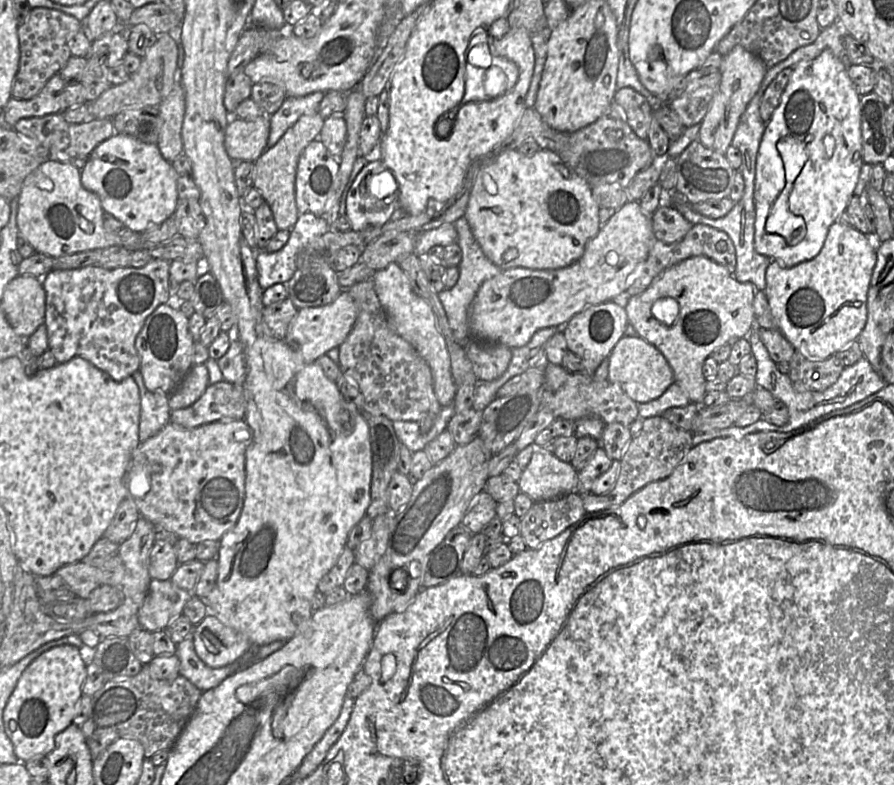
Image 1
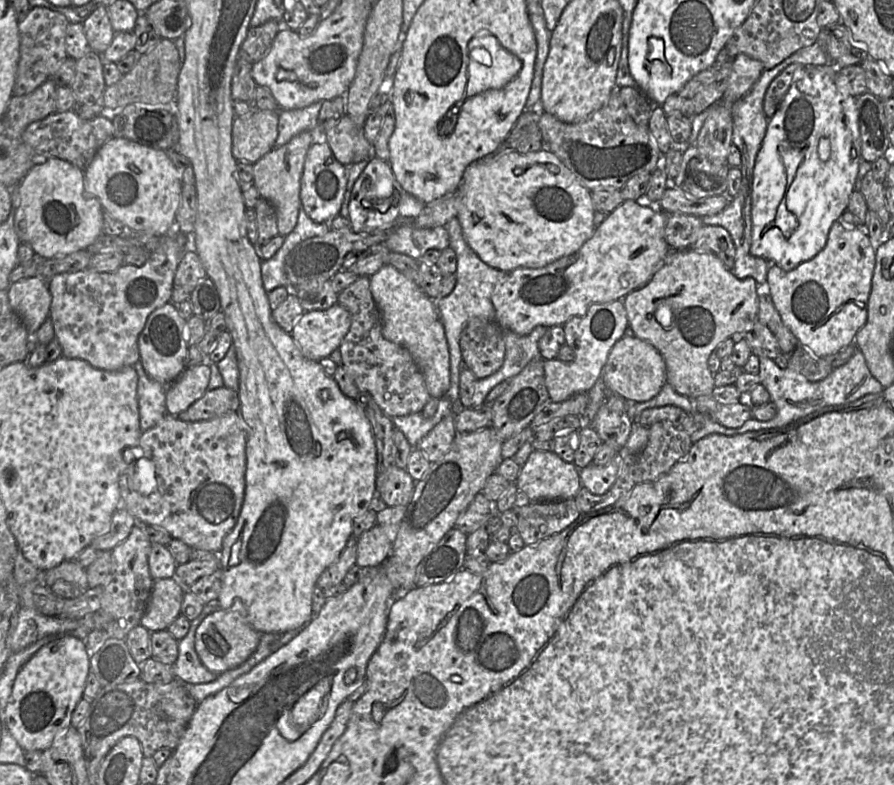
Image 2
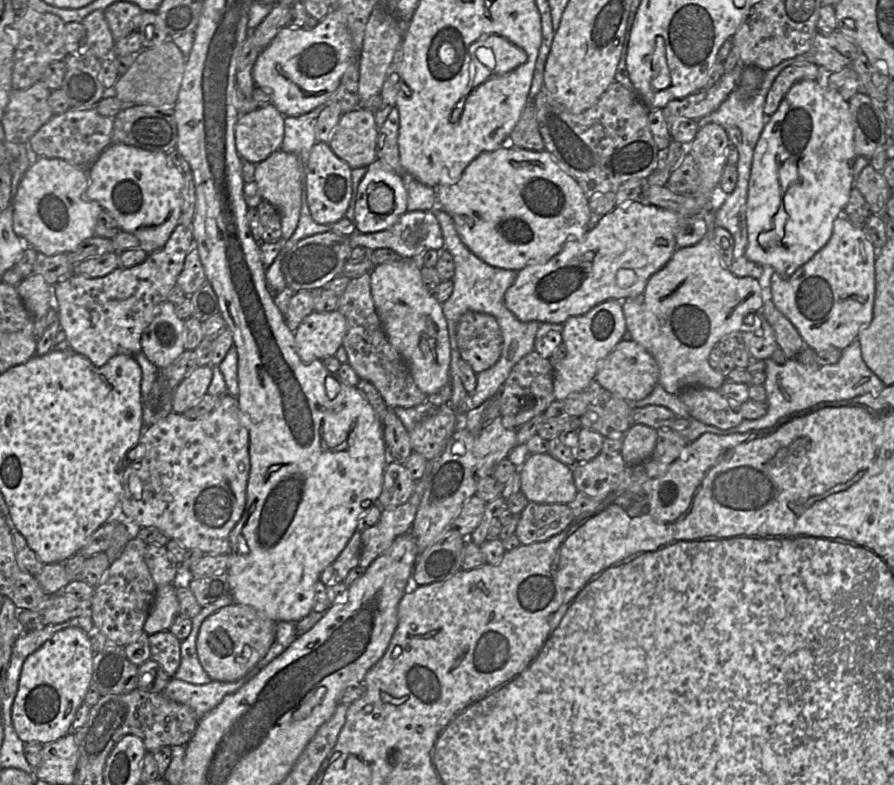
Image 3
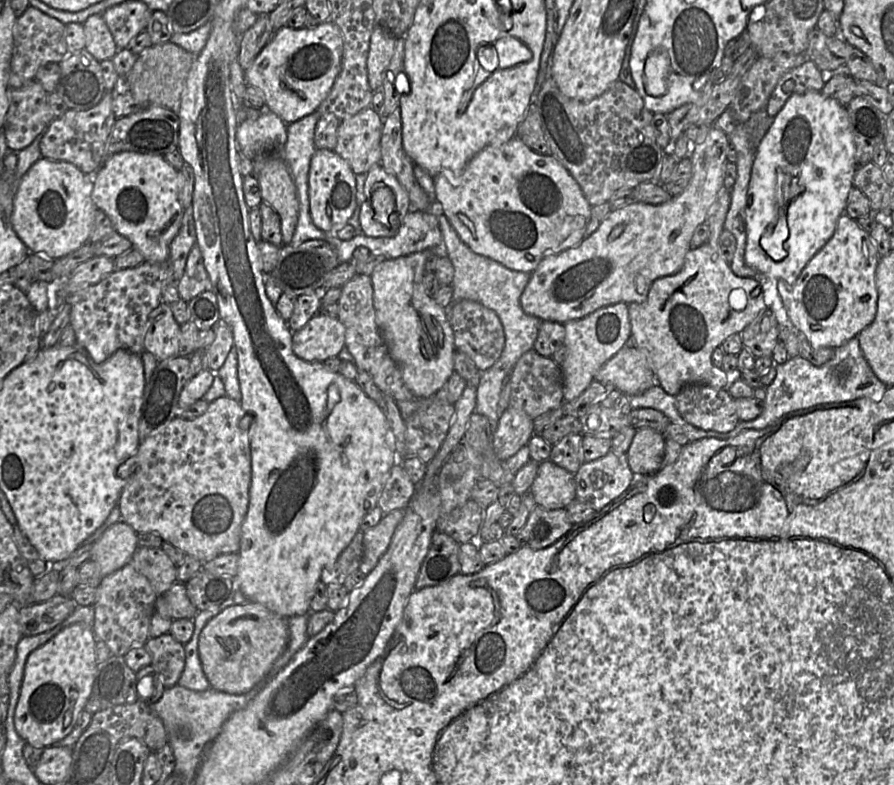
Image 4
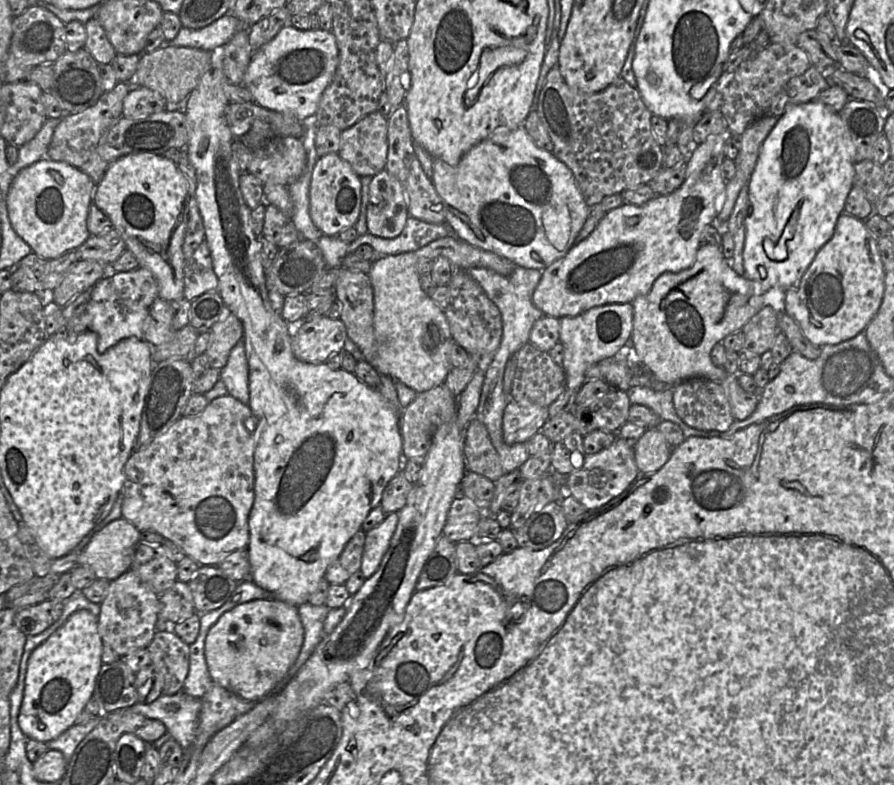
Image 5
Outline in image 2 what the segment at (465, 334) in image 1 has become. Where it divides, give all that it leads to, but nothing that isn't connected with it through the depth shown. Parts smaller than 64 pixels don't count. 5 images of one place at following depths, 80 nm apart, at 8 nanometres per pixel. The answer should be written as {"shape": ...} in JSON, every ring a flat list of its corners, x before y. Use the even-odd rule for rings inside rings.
{"shape":[[453,217,449,220,444,227,449,234,449,247,454,250,457,257,455,273,456,285,449,295,443,298,436,298,435,305,444,326,450,355,450,387,446,393,446,397,451,401,452,415,457,415,464,409,459,399,460,371,463,367,463,359,459,343,461,332,466,324,474,318,495,321,495,310,491,302,491,297,496,287,505,280,508,273,490,267,478,257,467,244,457,217]]}

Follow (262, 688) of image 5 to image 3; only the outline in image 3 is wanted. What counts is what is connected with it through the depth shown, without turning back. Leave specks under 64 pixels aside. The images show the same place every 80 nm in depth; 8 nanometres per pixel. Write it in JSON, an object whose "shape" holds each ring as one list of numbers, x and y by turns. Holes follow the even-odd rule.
{"shape":[[233,603,211,614,202,623,196,646,199,661,213,681,243,678,265,657,276,638,277,622,252,606]]}

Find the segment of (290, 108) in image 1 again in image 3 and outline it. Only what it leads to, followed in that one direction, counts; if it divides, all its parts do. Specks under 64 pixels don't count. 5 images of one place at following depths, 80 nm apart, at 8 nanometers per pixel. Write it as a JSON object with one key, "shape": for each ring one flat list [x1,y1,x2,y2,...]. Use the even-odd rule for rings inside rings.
{"shape":[[320,105,306,114,296,117,287,116,284,119,284,139,281,150,299,158,304,166,304,180,311,149,317,142,317,119,323,108,324,105]]}

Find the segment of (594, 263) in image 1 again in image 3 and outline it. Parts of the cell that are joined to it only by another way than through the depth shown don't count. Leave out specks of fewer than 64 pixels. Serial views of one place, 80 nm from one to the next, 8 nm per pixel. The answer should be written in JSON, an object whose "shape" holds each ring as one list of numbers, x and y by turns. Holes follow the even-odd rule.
{"shape":[[634,200,616,206,602,216,598,224,577,241,570,241,550,260,526,266,517,272,513,284,504,295,507,309,522,322,563,324,568,318,582,315,594,306,609,300,623,302,628,297,641,295,649,278,663,268,675,250,675,236,683,217,674,211,659,208,644,200]]}

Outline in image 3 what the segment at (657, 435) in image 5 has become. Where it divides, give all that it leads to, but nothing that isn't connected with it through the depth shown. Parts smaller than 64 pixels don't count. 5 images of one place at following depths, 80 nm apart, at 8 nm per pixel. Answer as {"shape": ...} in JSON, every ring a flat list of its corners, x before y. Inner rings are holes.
{"shape":[[642,424,631,425,624,434,621,455,627,465,647,460,657,442,657,430]]}

